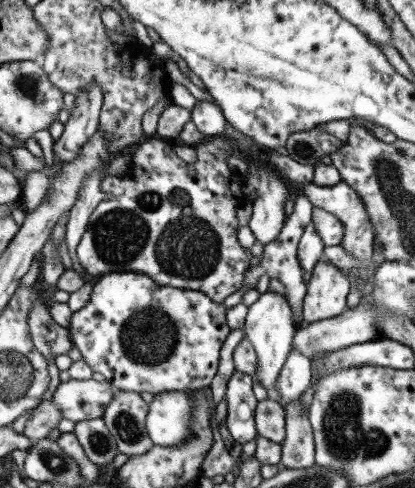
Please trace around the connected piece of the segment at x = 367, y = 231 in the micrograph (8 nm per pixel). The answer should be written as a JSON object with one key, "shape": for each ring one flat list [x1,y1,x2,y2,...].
{"shape":[[276,168,276,172,280,174,280,178,286,179,288,187,292,189,293,193,302,193,302,195,308,198,312,206,322,209,340,220,340,223,344,226,344,234,339,245,347,253,354,256,354,258,360,258,360,260,369,259,371,257,373,238,375,237,374,229,372,224,370,224,370,220,368,220,368,214,366,213,364,204,362,204,362,200,360,200,360,196,358,196,348,184,340,181,330,187,320,187,314,185,312,182,306,184,292,182,286,178,286,174,282,169]]}

